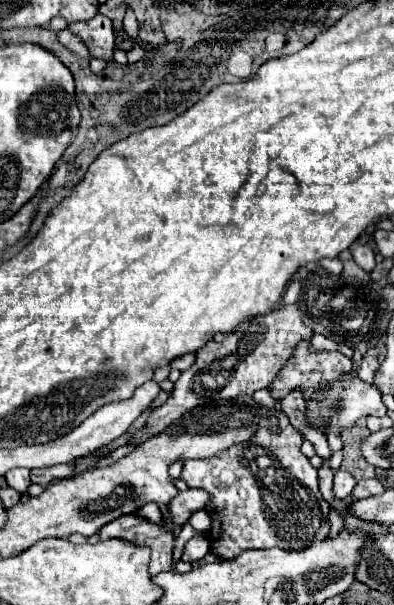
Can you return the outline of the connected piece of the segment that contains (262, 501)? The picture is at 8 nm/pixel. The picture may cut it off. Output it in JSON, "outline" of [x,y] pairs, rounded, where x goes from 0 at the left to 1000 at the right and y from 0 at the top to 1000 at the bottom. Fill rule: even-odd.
{"outline":[[[731,701],[711,717],[690,717],[685,711],[665,707],[665,724],[645,724],[624,734],[594,734],[579,747],[558,747],[528,760],[472,760],[462,774],[462,793],[482,807],[518,807],[538,817],[538,830],[528,833],[528,850],[538,853],[533,869],[533,899],[543,916],[584,926],[614,916],[619,909],[645,906],[706,906],[716,909],[766,909],[802,896],[827,893],[838,879],[838,833],[812,820],[807,810],[807,787],[802,774],[782,764],[782,757],[761,747],[766,721],[761,714]],[[665,754],[665,817],[660,817],[660,793],[655,793],[655,764],[650,757]]]}

